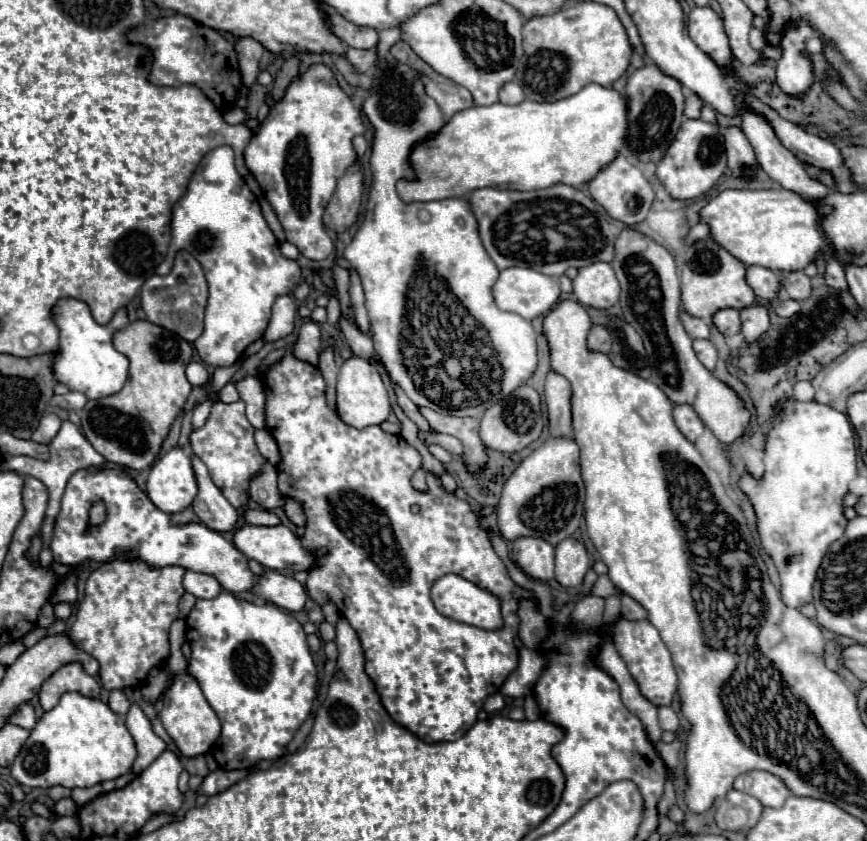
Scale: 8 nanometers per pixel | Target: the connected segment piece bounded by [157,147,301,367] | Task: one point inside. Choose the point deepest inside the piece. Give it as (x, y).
(218, 221)

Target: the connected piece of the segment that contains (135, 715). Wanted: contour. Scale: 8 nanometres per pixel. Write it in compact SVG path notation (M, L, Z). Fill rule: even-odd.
M131 703L125 723L137 745L137 759L133 763L133 773L139 775L145 767L149 767L167 749L167 745L161 737L155 735L149 717L143 713L143 709L137 703Z

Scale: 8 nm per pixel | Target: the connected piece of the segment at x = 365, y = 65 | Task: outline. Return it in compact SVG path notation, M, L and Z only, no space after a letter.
M347 47L345 59L351 63L355 73L365 73L377 61L377 47L373 47L373 49L353 49L353 47Z

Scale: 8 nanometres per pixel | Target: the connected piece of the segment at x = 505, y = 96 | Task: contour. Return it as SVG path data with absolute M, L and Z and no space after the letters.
M511 81L511 83L507 83L507 85L501 87L499 99L501 99L501 103L505 103L505 105L517 105L517 103L521 103L521 101L525 99L525 93L523 93L521 85L517 85L515 81Z

